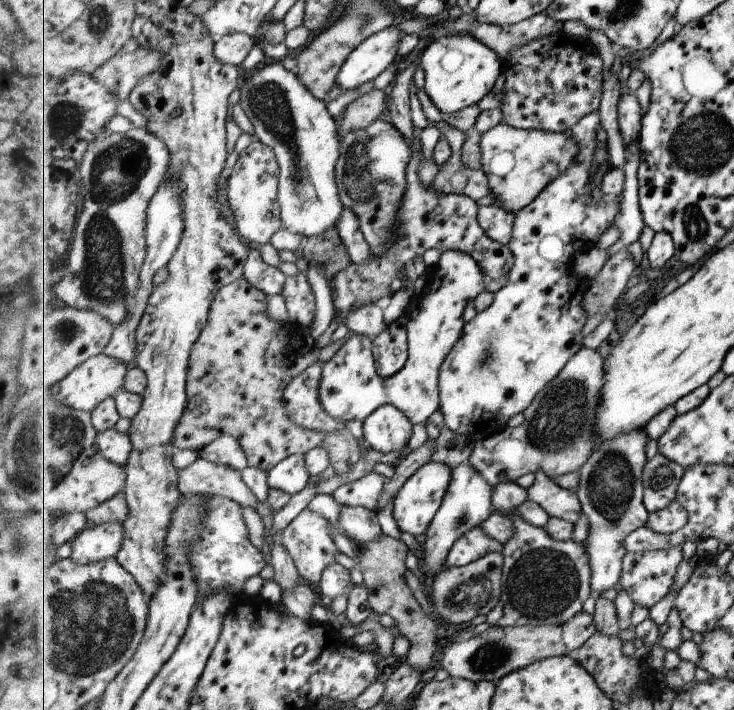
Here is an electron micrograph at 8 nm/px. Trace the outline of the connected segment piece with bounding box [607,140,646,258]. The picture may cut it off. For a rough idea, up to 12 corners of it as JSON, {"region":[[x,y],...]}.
{"region":[[640,140],[628,148],[621,212],[609,258],[635,244],[645,230],[640,207]]}

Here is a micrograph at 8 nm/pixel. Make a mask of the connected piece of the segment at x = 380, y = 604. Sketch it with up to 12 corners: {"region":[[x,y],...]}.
{"region":[[405,541],[365,542],[358,566],[372,611],[411,642],[422,680],[437,652],[437,620],[407,584]]}

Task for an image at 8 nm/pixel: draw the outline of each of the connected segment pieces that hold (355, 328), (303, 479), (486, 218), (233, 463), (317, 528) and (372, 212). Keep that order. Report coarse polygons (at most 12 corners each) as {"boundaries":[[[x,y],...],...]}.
{"boundaries":[[[377,304],[351,310],[343,321],[357,335],[376,337],[387,330]],[[295,453],[268,472],[270,488],[290,497],[305,490],[306,455]],[[482,206],[478,221],[487,236],[507,246],[516,214]],[[221,435],[200,456],[238,471],[248,466],[239,439]],[[303,510],[283,542],[299,574],[319,585],[341,552],[329,521]],[[391,122],[341,138],[336,177],[377,256],[399,240],[412,150]]]}

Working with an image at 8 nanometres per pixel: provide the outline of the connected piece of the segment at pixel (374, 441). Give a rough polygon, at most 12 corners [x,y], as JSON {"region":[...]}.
{"region":[[393,404],[363,421],[363,438],[377,452],[401,452],[412,420]]}

